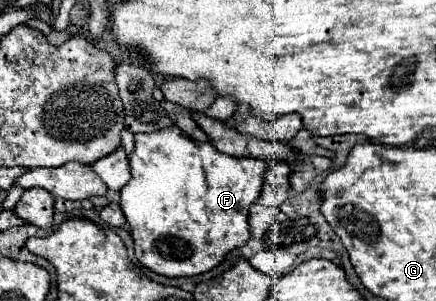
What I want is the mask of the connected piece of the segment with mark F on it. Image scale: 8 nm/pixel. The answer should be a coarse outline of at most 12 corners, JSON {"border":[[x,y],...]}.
{"border":[[135,133],[135,257],[193,277],[247,243],[267,163]]}

